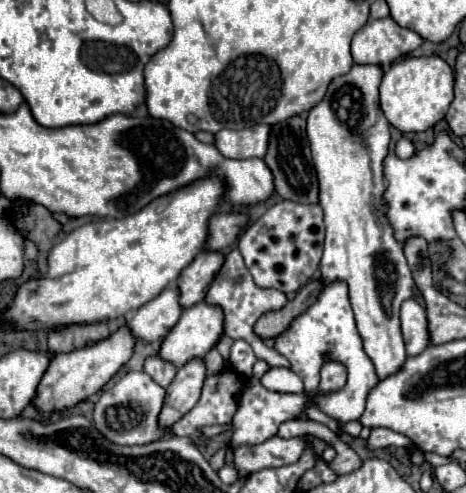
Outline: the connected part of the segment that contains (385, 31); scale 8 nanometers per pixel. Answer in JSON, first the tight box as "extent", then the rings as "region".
{"extent":[352,17,422,67],"region":[[[390,17],[368,21],[352,37],[352,57],[360,65],[390,67],[392,61],[404,57],[422,45],[422,37],[410,29],[402,29]]]}

